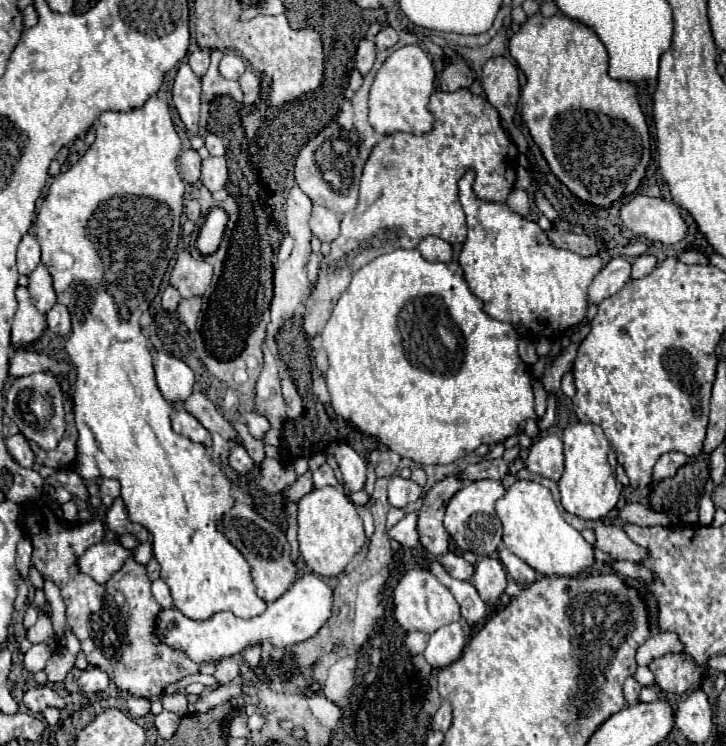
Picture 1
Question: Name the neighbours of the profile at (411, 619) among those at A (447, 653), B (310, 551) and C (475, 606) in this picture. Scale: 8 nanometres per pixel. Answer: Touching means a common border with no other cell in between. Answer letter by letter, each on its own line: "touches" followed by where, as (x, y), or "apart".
A: touches (443, 626)
B: apart
C: touches (448, 590)

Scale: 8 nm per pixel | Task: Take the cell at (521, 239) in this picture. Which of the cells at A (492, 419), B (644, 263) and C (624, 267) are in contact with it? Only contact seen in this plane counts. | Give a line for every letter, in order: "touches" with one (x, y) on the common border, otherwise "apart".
A: touches (483, 302)
B: touches (639, 254)
C: touches (600, 270)

